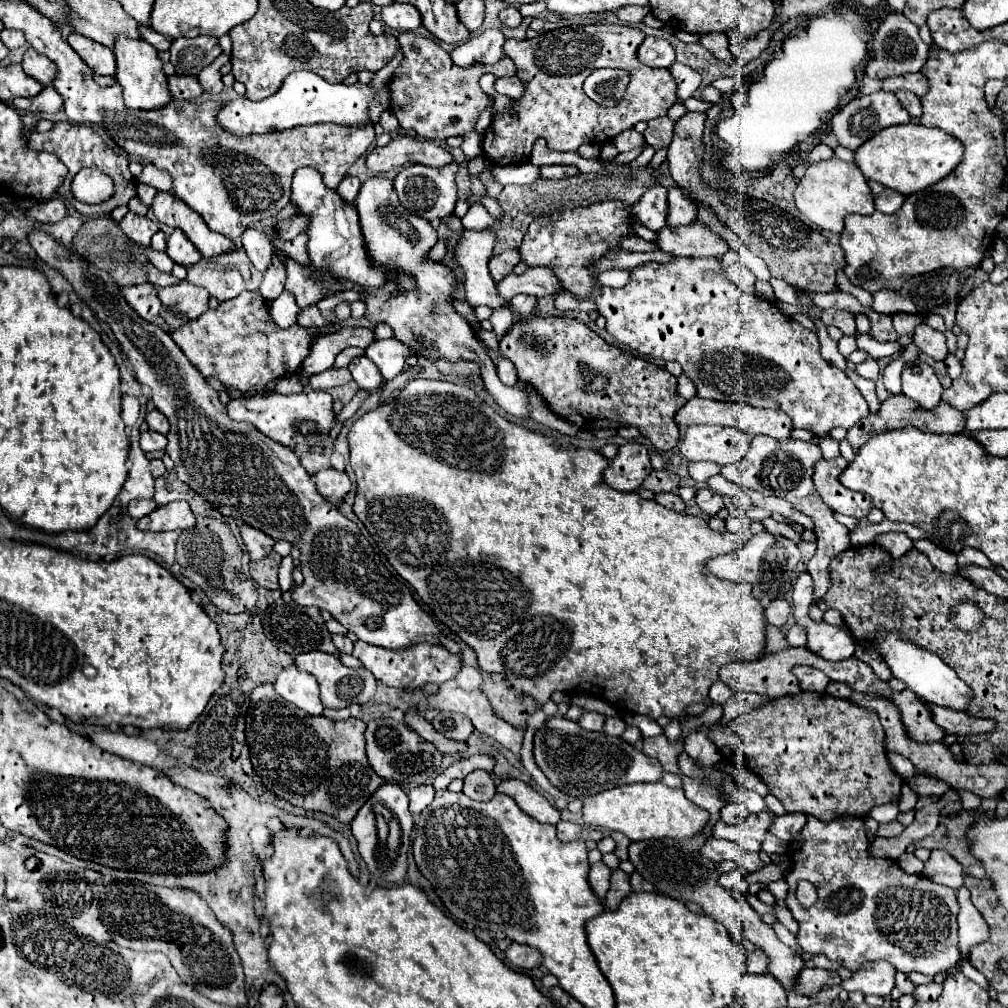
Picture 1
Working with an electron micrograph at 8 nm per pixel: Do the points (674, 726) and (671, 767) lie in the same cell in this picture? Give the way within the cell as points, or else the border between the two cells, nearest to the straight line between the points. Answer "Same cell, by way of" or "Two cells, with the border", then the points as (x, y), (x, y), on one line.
Two cells, with the border (663, 734), (665, 735), (665, 738), (668, 741), (670, 741), (670, 743), (678, 742), (681, 738), (683, 738)

